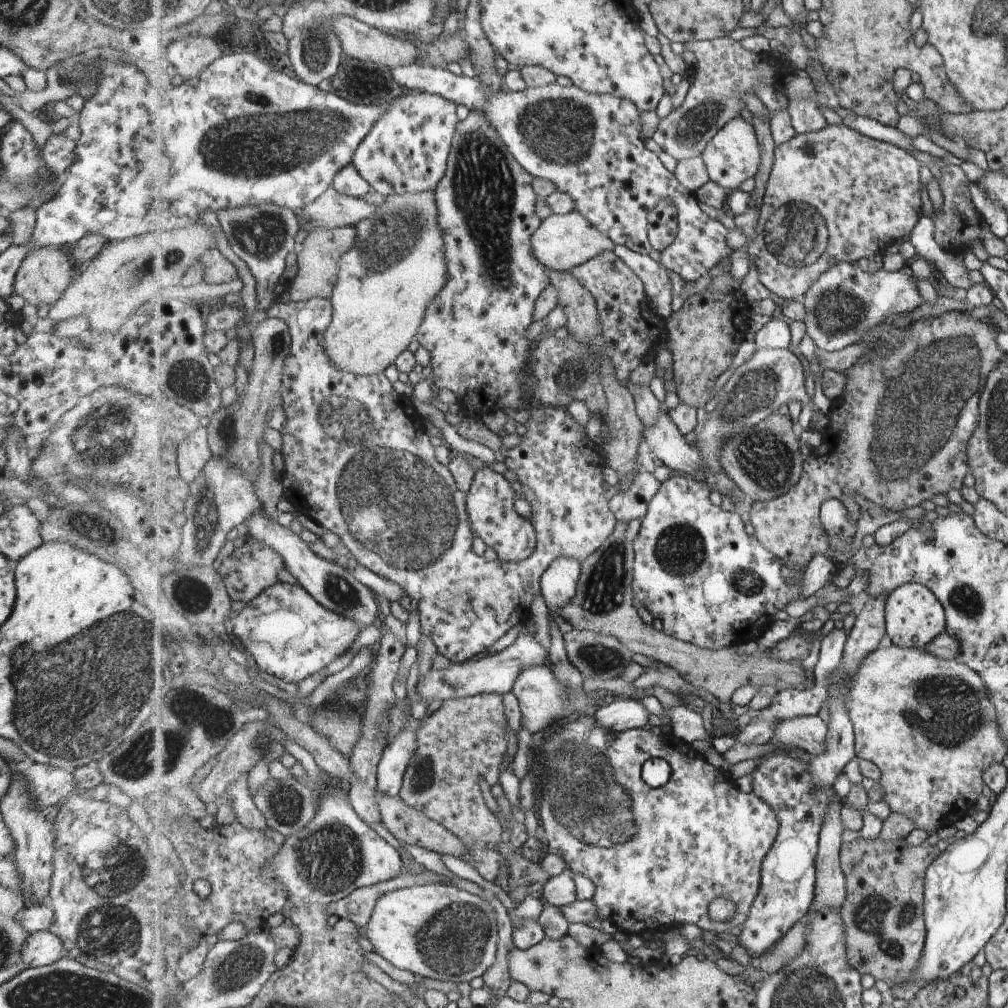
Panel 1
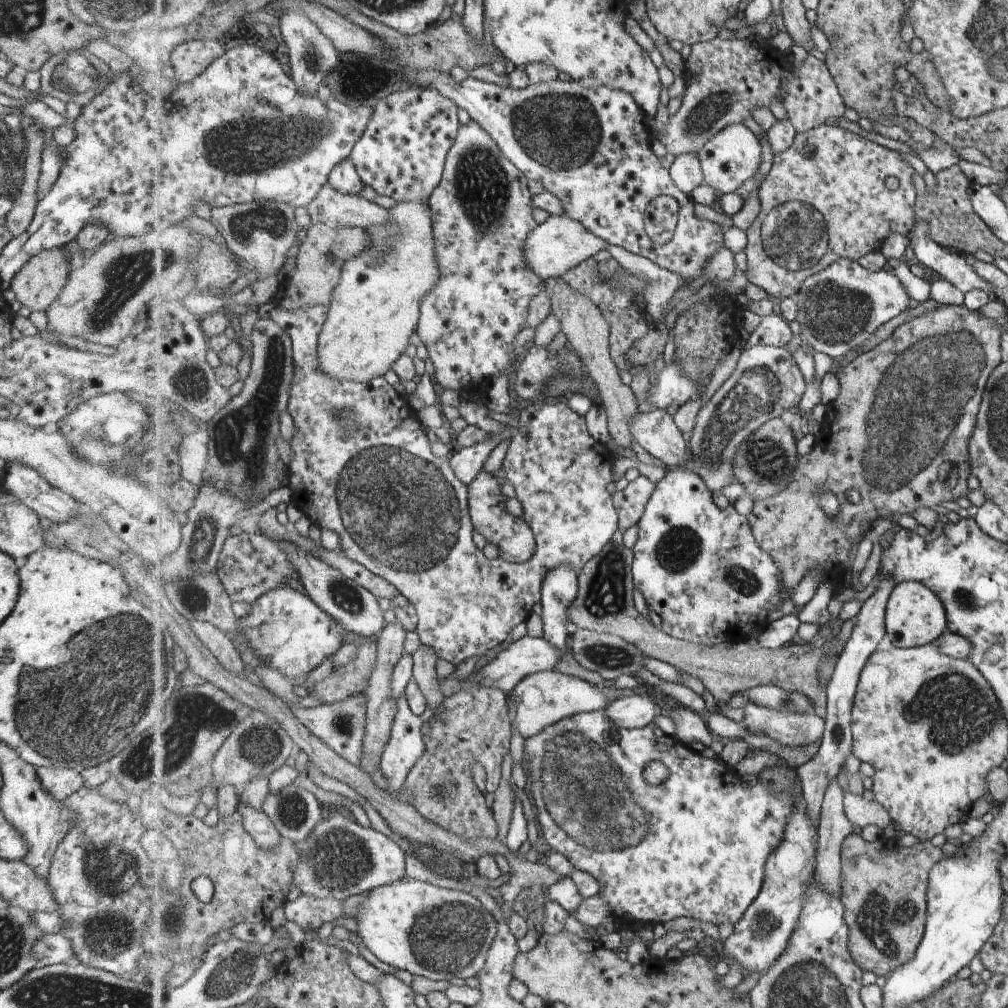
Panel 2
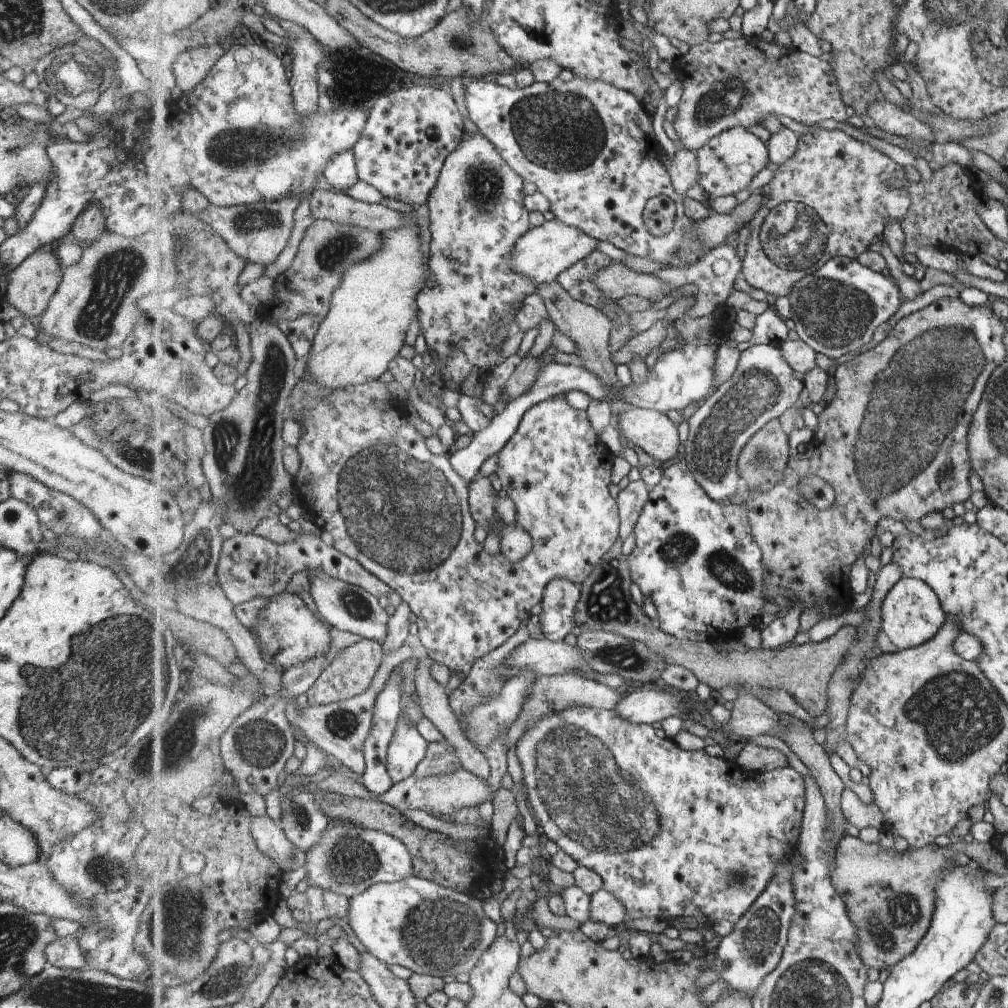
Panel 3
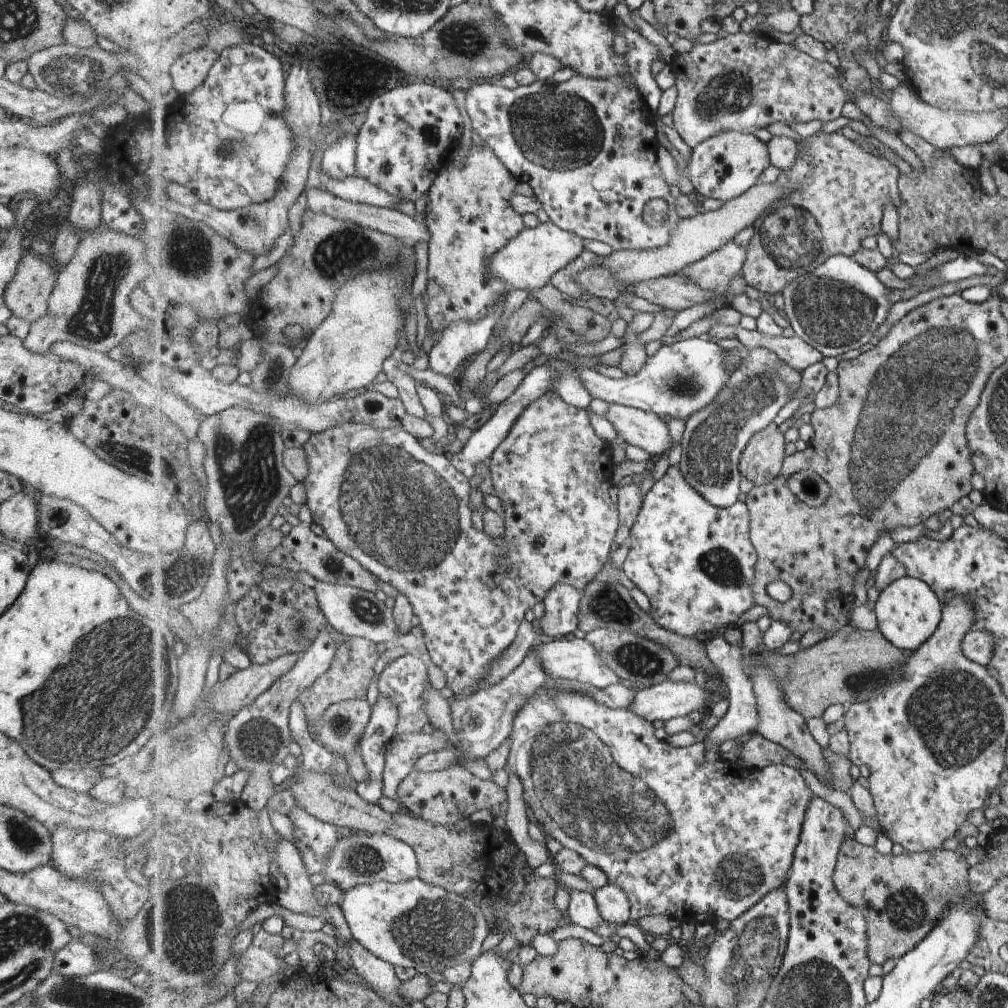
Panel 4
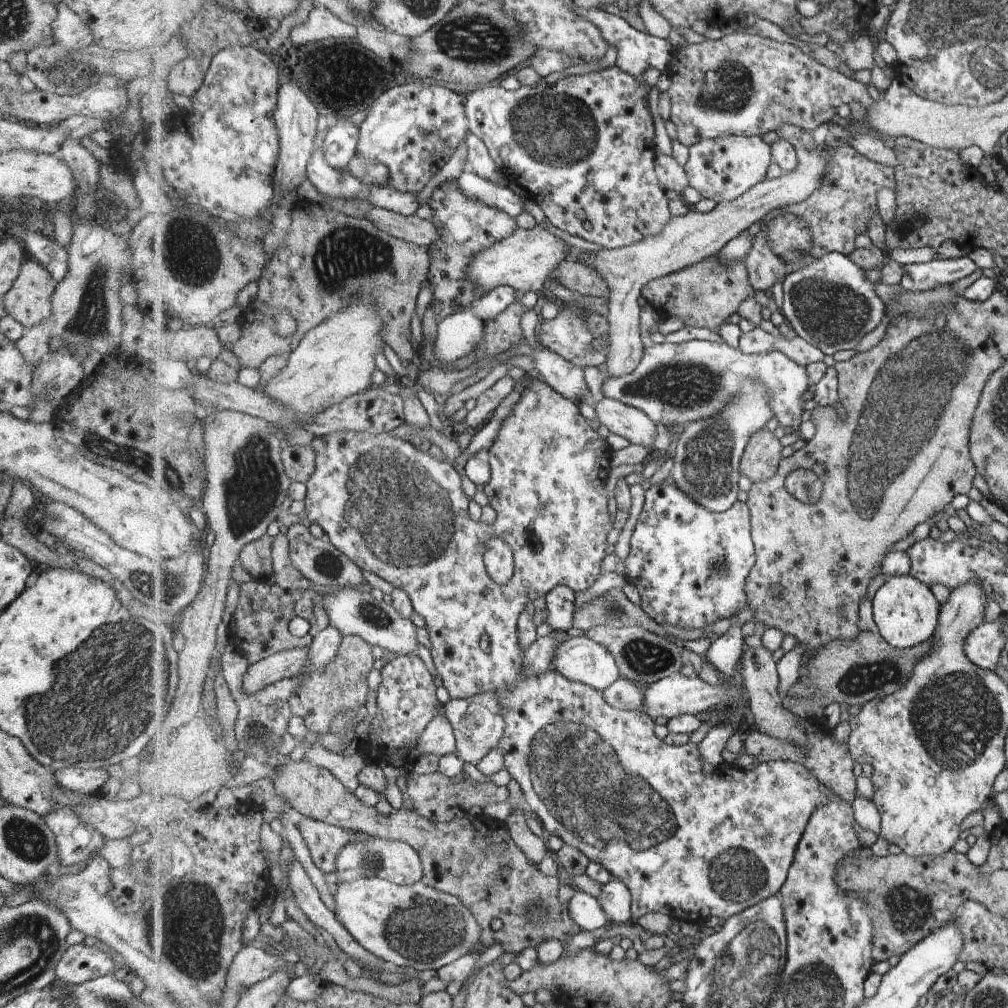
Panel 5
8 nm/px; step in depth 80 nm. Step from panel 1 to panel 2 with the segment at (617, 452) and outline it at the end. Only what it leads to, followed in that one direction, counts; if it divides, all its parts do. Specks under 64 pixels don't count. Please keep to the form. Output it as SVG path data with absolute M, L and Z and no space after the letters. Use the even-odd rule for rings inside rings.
M563 276L549 279L547 283L546 290L552 300L552 312L561 319L562 332L567 342L572 345L583 363L586 364L586 370L592 382L600 390L600 403L606 408L613 442L619 449L631 448L631 444L635 442L631 420L638 416L640 408L634 390L621 380L621 372L613 360L610 351L611 332L608 320L589 296L574 289Z

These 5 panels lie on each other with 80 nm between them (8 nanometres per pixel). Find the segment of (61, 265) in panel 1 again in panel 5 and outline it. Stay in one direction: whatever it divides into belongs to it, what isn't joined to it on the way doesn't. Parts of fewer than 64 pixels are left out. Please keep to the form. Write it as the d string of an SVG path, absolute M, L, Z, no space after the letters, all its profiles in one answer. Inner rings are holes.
M25 260L2 296L1 304L7 315L26 330L49 318L50 296L56 283L39 262Z

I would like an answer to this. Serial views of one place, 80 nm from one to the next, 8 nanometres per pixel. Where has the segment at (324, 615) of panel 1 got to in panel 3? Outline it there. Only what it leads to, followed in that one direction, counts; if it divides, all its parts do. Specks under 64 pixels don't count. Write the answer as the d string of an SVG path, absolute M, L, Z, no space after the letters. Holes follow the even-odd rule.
M283 592L270 597L268 605L258 614L256 627L250 631L259 642L259 648L266 648L266 652L272 655L274 664L283 670L304 665L315 657L323 657L333 644L329 626L321 622L317 614L309 610L305 600L295 593Z

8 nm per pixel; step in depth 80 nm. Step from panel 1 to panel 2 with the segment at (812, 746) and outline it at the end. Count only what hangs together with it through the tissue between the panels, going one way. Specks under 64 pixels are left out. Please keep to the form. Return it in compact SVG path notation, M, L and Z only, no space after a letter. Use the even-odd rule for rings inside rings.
M750 702L745 706L743 721L748 732L767 734L789 747L814 745L822 740L826 729L826 719L814 713L779 712Z

